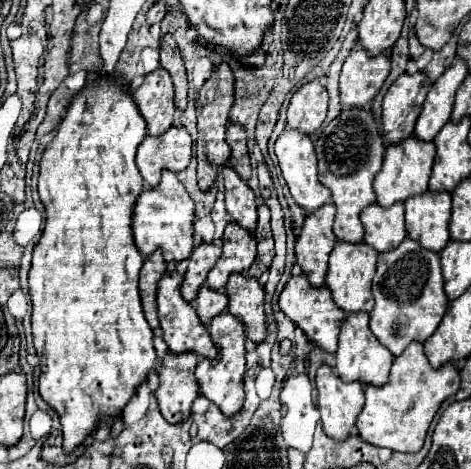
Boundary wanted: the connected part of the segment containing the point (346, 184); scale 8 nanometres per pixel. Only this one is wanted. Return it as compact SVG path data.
M344 108L320 134L316 142L320 182L332 192L332 200L338 208L334 220L334 234L338 240L360 242L364 228L360 222L360 210L374 202L374 178L382 168L384 144L378 122L368 108Z

